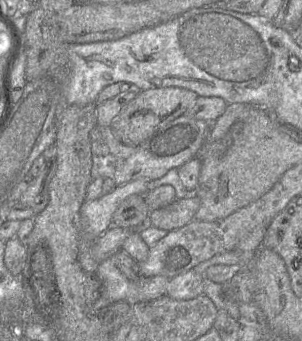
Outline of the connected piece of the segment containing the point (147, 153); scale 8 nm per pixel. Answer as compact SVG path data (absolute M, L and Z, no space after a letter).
M181 115L158 129L141 144L128 146L115 136L110 126L96 124L90 134L92 178L110 178L115 183L115 186L138 179L148 182L157 180L163 177L169 170L179 169L197 156L199 149L207 138L210 126L211 123L206 120Z

